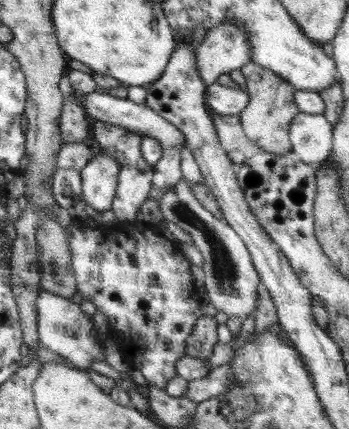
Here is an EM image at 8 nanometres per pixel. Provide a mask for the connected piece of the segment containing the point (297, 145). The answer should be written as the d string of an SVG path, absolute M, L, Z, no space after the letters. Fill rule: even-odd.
M300 112L289 130L292 152L308 164L325 161L333 148L333 127L322 114Z

